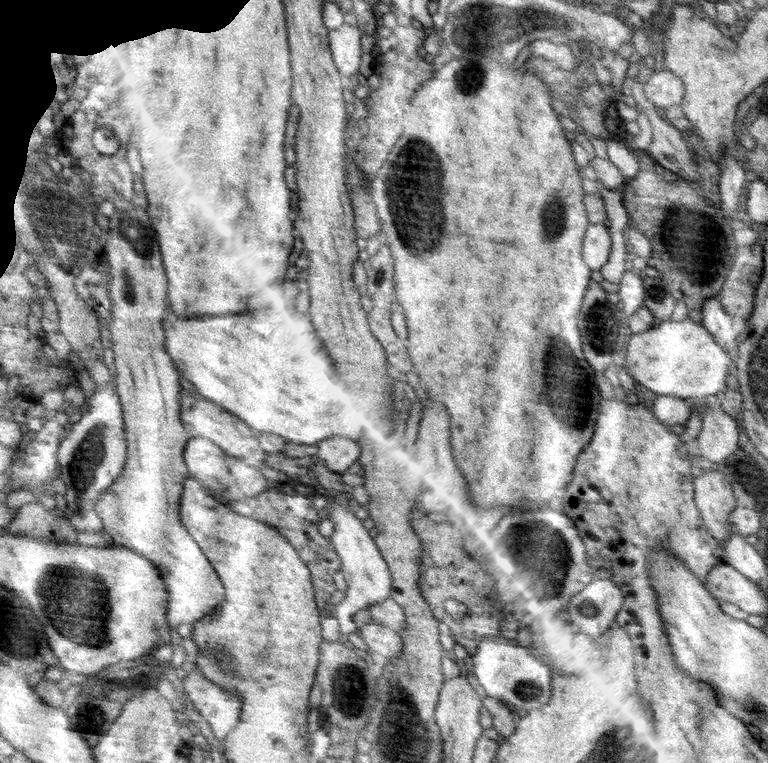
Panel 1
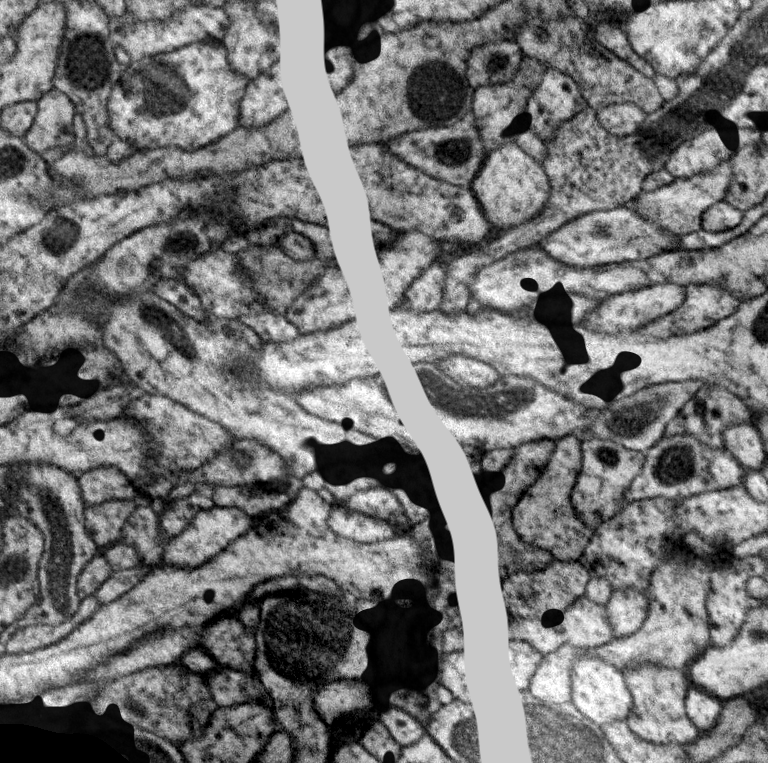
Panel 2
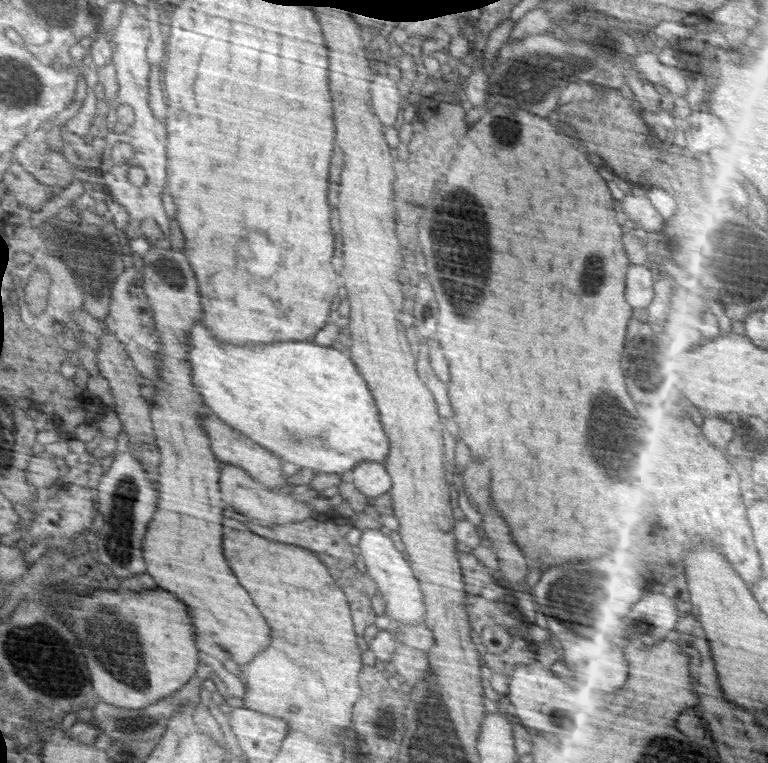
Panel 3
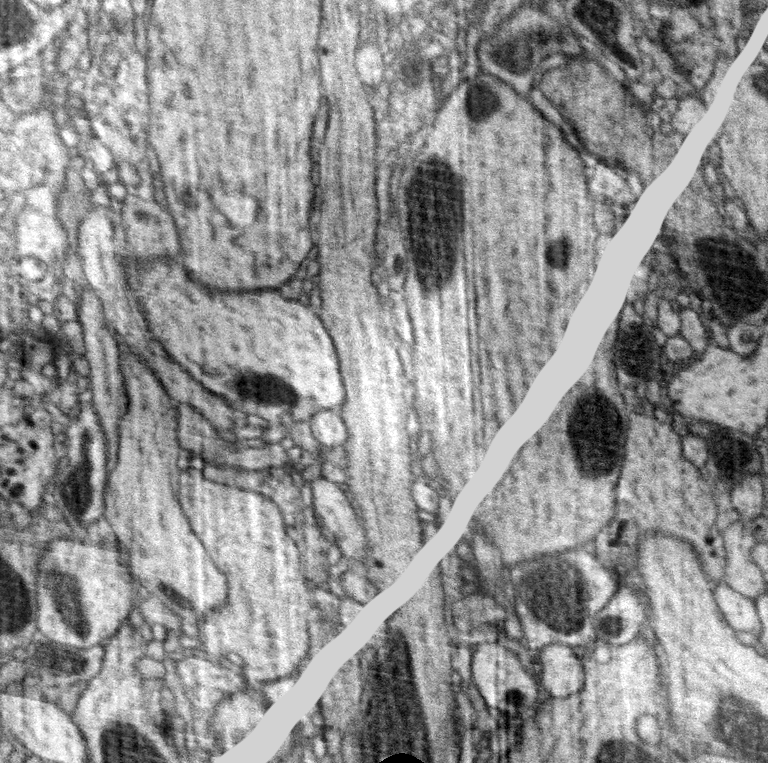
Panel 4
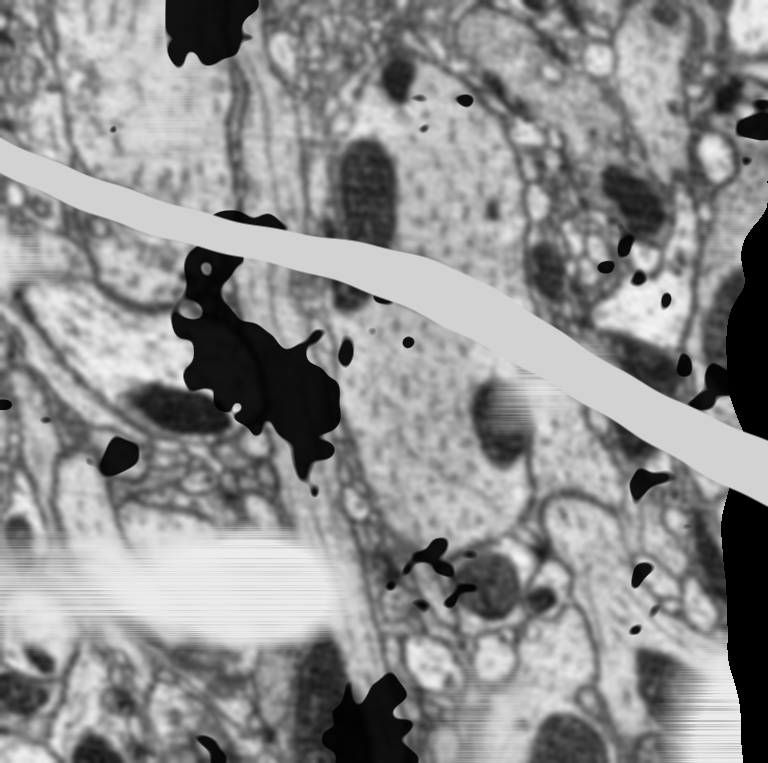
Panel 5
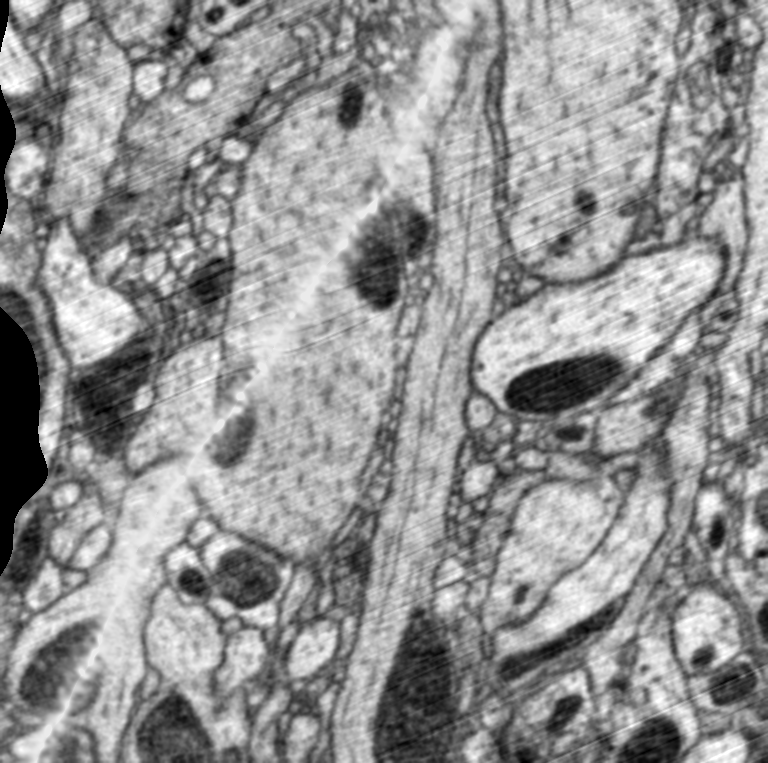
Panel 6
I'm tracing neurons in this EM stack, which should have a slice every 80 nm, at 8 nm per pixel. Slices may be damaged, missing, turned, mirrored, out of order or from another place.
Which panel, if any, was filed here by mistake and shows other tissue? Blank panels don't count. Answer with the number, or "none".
2

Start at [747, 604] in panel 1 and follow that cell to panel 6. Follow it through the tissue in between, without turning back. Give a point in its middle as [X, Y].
[92, 546]

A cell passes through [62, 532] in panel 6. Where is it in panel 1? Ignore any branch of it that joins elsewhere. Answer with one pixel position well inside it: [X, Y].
[715, 499]

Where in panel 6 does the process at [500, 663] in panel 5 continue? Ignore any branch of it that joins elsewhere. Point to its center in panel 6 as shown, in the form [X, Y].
[244, 654]

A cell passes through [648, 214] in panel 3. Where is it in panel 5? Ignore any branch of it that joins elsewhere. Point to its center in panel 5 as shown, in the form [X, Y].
[523, 132]

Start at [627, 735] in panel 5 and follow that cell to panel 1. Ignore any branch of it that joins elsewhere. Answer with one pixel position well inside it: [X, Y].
[762, 680]

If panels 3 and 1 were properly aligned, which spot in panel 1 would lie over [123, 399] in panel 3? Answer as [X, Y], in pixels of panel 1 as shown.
[89, 363]

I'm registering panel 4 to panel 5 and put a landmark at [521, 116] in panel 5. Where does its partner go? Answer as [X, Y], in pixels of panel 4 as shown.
[598, 166]

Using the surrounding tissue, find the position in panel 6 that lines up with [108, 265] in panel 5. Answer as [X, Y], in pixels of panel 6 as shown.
[619, 246]

